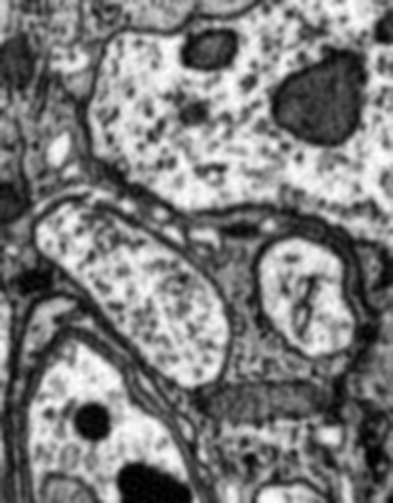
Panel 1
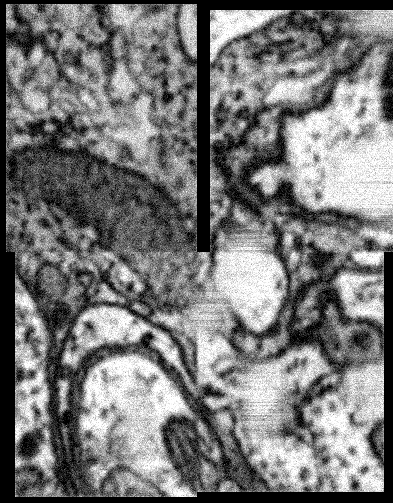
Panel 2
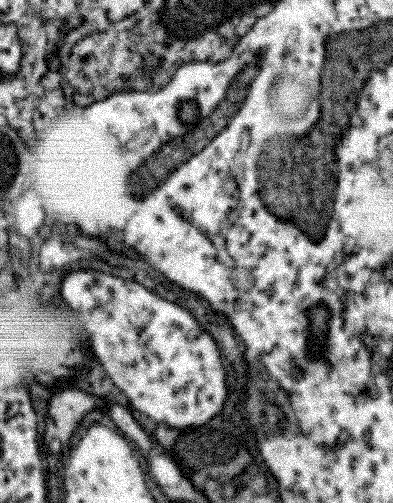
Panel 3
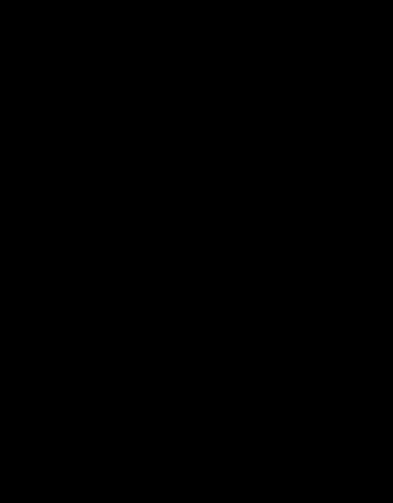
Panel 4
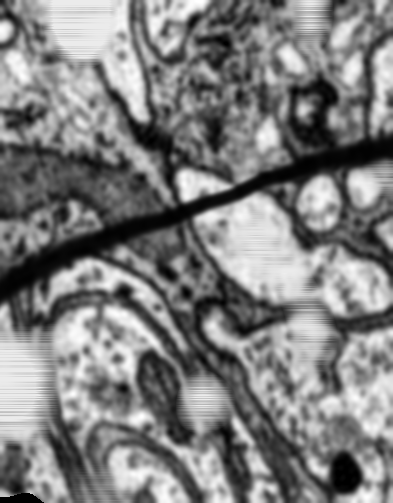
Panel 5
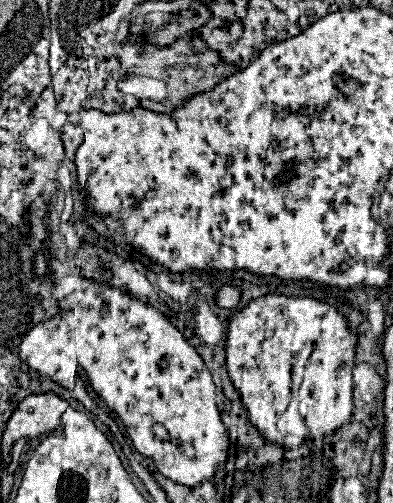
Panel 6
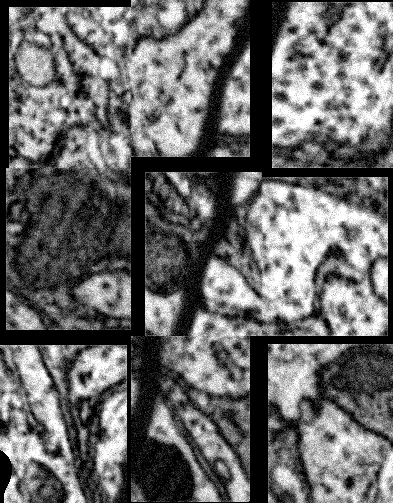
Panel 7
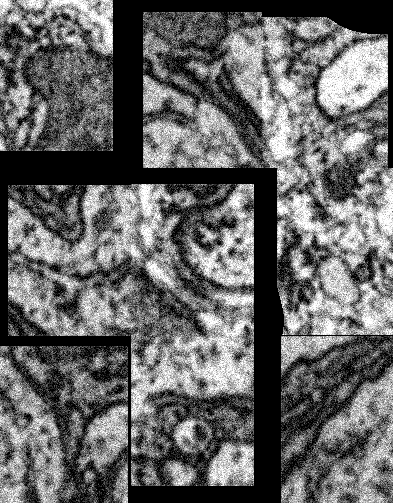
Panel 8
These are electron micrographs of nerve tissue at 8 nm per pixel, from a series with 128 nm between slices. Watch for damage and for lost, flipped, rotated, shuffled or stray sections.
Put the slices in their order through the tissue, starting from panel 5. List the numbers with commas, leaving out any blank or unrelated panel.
5, 2, 8, 7, 6, 1, 3

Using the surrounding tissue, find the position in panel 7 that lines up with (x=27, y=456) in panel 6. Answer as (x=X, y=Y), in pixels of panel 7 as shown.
(x=100, y=413)

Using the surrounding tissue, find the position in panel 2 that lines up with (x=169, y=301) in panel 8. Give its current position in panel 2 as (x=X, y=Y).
(x=164, y=212)

